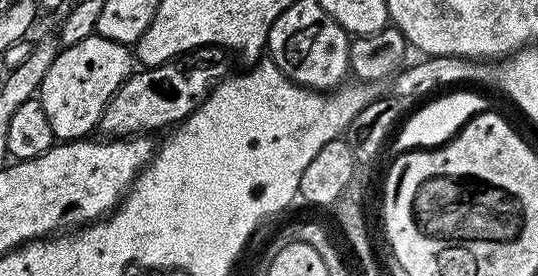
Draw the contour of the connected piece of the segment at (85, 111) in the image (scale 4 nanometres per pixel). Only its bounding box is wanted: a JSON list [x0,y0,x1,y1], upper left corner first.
[39,34,135,142]

